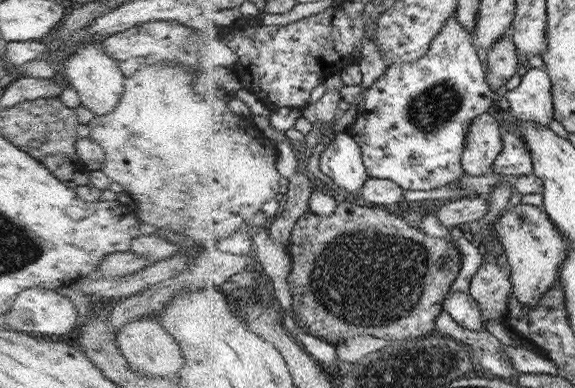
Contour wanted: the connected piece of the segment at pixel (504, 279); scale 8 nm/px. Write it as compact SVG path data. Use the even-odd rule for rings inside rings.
M486 252L483 255L482 265L480 269L473 275L469 285L469 293L477 300L478 305L481 307L483 315L483 327L486 326L488 319L494 321L502 321L508 309L507 297L513 291L512 282L510 281L511 271L506 261L500 261L496 256Z

